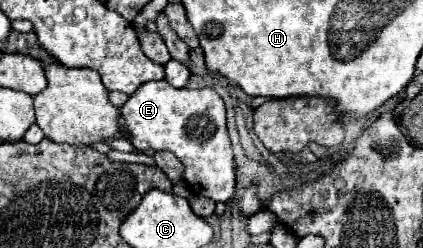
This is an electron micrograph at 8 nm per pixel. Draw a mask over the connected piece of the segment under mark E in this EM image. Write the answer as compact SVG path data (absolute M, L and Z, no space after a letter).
M166 80L148 82L128 98L122 106L122 116L136 140L136 150L170 150L184 164L184 180L198 196L206 196L214 202L228 202L232 198L236 188L236 170L226 132L226 108L216 90L174 88Z

